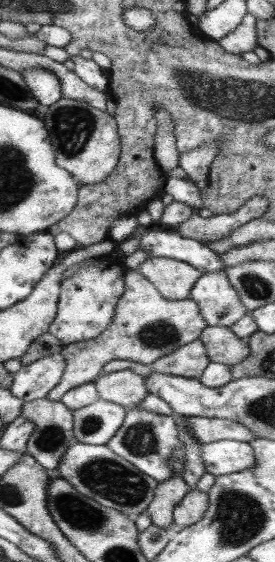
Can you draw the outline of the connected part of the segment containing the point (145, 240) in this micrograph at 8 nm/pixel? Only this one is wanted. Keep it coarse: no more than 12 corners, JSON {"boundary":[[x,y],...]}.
{"boundary":[[166,227],[137,250],[179,260],[201,274],[226,270],[221,253]]}

